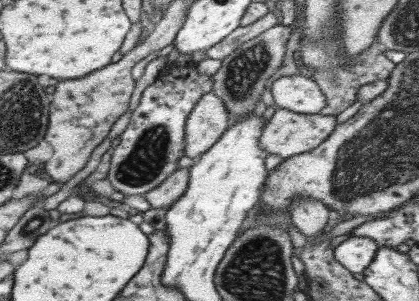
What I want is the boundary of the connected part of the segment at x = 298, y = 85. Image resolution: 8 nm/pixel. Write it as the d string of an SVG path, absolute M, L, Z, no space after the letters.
M294 73L281 76L270 85L272 99L277 108L294 113L318 114L326 105L326 98L316 82Z

